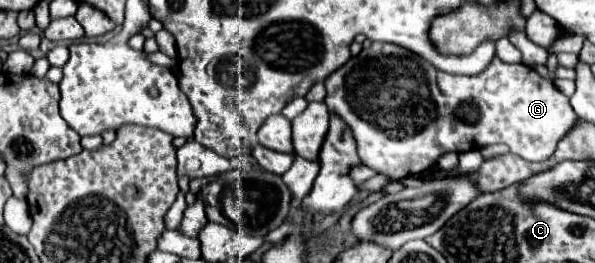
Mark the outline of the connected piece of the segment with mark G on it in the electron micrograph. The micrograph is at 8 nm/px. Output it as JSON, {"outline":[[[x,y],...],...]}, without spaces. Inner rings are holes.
{"outline":[[[372,43],[356,57],[350,57],[342,69],[330,73],[324,83],[328,91],[324,103],[328,105],[328,109],[338,113],[354,131],[362,163],[394,179],[420,175],[432,169],[438,157],[448,151],[464,153],[494,143],[508,145],[512,153],[526,161],[546,161],[556,151],[558,139],[562,139],[564,133],[568,133],[578,119],[568,103],[568,97],[562,95],[554,87],[554,83],[542,79],[528,65],[508,65],[496,55],[486,71],[468,77],[438,71],[434,65],[422,61],[420,55],[414,55],[404,47],[392,43],[376,47],[376,43]],[[488,81],[496,81],[496,89],[490,89]]]}

